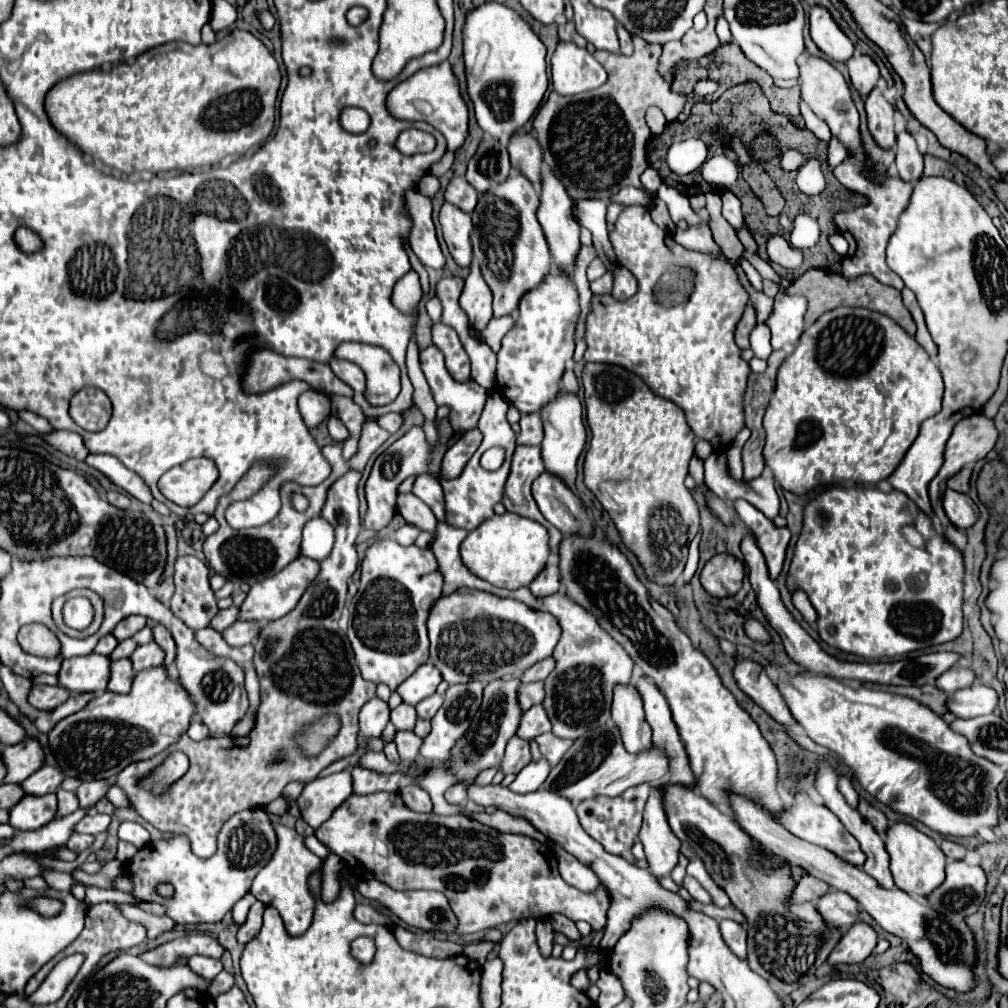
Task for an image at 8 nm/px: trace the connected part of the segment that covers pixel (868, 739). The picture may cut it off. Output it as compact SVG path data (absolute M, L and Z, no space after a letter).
M779 667L777 687L805 733L821 747L835 753L857 777L859 785L883 805L899 815L925 823L931 831L953 837L973 837L981 827L993 829L999 825L997 787L1005 779L1005 769L981 755L975 755L965 735L953 731L941 715L915 699L893 695L879 689L867 689L843 683L821 675L791 675Z

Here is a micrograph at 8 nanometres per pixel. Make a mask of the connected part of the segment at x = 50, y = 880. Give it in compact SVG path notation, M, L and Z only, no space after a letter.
M51 871L43 879L51 889L57 889L57 891L71 891L73 885L79 885L79 881L75 881L69 873L61 873L61 871Z

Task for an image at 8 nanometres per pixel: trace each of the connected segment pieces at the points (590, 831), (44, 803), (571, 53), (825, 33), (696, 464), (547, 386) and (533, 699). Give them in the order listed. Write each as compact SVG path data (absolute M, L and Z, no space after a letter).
M643 783L639 787L627 789L623 795L615 799L587 799L587 803L577 805L577 817L583 829L587 831L587 835L599 841L605 851L619 857L627 857L637 839L637 833L641 827L641 815L643 815L643 807L645 807L649 791L651 791L651 785Z
M47 793L41 797L25 795L15 807L11 807L9 825L13 829L23 829L23 831L39 829L45 823L53 821L55 807L57 807L55 793Z
M559 41L551 57L553 87L559 95L575 95L589 89L597 89L607 81L607 71L585 49L575 43Z
M813 5L809 13L811 37L817 47L831 59L845 63L853 53L851 39L841 31L841 27L831 17L829 9L823 5Z
M693 453L691 461L689 461L689 473L693 475L695 483L699 487L703 487L703 461L701 461L701 457L697 457L697 453Z
M551 269L537 287L523 293L515 313L515 325L503 337L497 353L497 385L503 397L523 415L541 411L561 385L561 375L575 351L575 325L579 319L579 293L573 279L559 269Z
M527 683L523 687L519 687L517 691L517 701L519 701L519 707L525 711L527 707L531 705L537 705L543 701L543 683Z

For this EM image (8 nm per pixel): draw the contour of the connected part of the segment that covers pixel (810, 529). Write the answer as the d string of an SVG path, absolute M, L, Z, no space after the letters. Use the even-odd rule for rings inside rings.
M831 487L829 491L821 493L817 499L813 499L807 507L805 507L805 521L803 521L803 531L801 537L797 541L797 549L793 553L791 565L789 565L789 573L787 573L787 589L793 593L793 589L803 589L807 593L807 597L811 599L813 607L819 613L819 637L821 641L825 641L831 647L843 649L847 653L855 653L861 655L866 660L877 661L881 657L899 657L903 653L915 651L915 649L923 649L929 645L939 645L939 643L947 643L953 641L955 637L961 635L963 629L963 577L965 577L965 567L963 567L963 555L961 551L957 551L949 541L945 541L941 535L937 535L937 531L931 525L931 519L919 511L919 507L901 491L891 491L891 493L883 493L879 489L855 489L855 487ZM901 525L913 525L925 535L925 543L927 549L917 549L911 547L903 535L899 533Z

